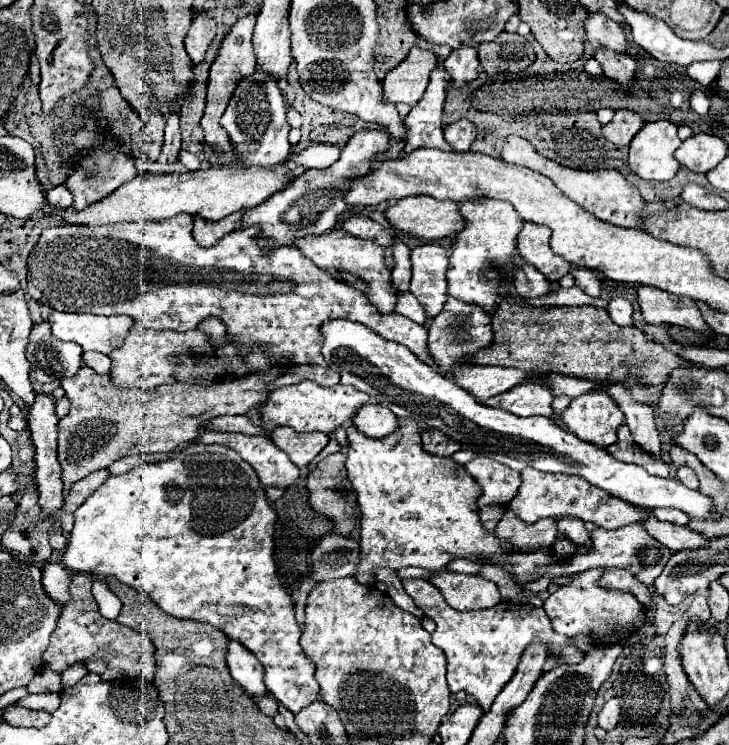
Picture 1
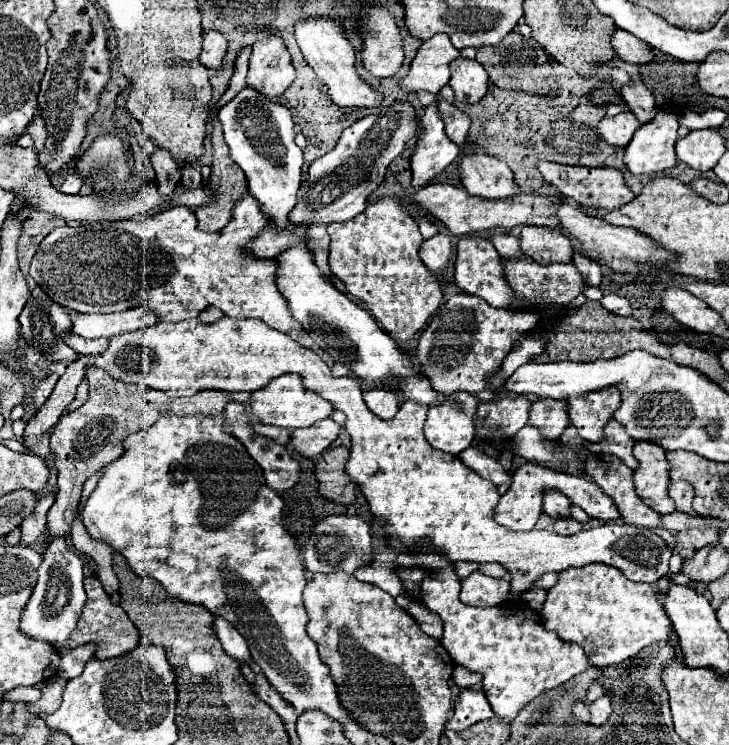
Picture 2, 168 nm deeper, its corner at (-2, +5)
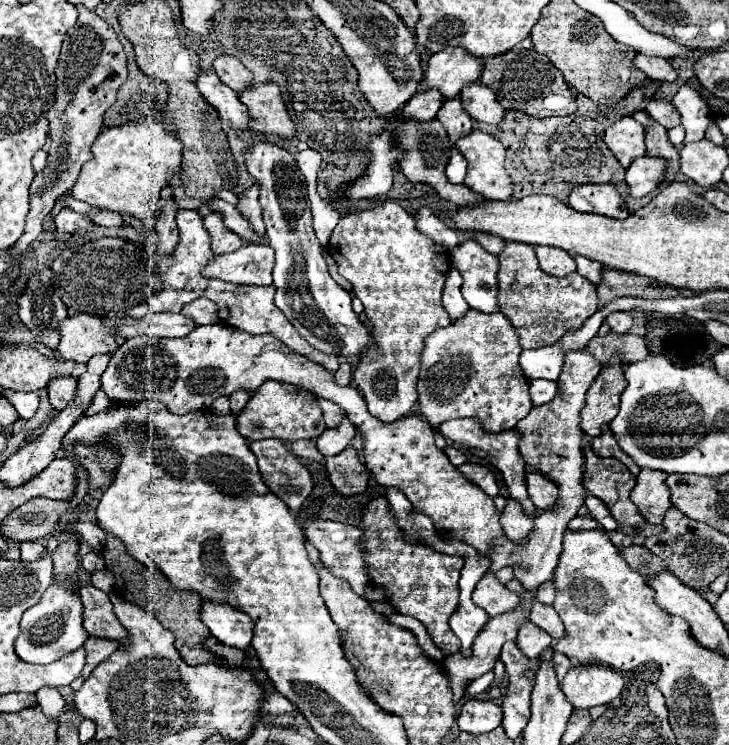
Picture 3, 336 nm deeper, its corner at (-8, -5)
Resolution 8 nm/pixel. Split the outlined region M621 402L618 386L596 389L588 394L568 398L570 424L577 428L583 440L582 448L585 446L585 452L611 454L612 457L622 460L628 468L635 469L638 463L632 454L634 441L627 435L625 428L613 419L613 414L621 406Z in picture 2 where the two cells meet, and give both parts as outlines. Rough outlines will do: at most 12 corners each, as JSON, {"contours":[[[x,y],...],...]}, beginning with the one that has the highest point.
{"contours":[[[618,386],[568,398],[570,424],[601,442],[621,406]],[[614,419],[601,442],[584,441],[585,452],[611,454],[637,468],[634,441]]]}

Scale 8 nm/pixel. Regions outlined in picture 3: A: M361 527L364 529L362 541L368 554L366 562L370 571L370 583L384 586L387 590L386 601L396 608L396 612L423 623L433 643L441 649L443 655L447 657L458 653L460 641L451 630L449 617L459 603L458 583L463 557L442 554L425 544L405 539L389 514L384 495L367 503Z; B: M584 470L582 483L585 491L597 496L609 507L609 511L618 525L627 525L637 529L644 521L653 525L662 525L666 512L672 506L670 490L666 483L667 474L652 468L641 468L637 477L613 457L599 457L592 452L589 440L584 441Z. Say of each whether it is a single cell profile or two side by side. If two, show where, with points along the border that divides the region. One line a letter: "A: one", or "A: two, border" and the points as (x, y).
A: one
B: two, border (636, 477), (629, 496), (644, 520)

